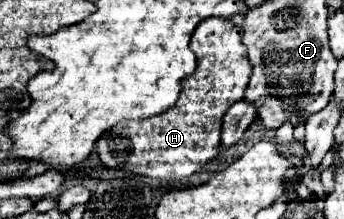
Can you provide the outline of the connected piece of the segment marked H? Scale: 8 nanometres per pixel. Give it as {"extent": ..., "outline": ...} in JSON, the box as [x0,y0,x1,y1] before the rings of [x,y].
{"extent":[121,17,251,181],"outline":[[[221,17],[201,21],[189,47],[197,55],[197,69],[185,77],[185,83],[181,83],[177,103],[165,111],[165,115],[153,117],[151,121],[157,123],[151,123],[151,129],[141,129],[145,133],[143,137],[137,135],[137,145],[141,147],[131,149],[127,161],[121,165],[123,171],[173,181],[193,175],[219,155],[223,115],[233,103],[243,99],[245,85],[249,83],[251,65],[247,59],[247,47],[241,43],[241,27],[231,19]]]}

